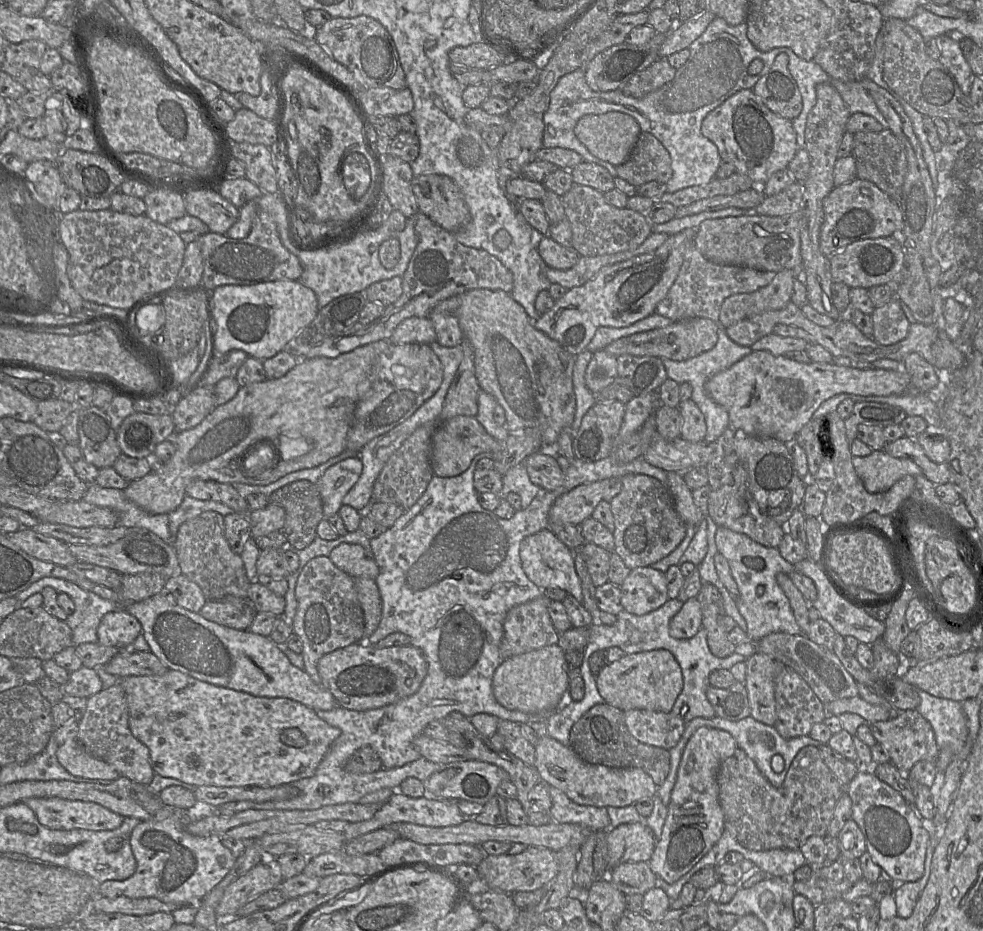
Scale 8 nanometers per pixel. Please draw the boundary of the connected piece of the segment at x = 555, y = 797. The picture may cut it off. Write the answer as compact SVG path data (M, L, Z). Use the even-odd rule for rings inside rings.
M548 785L548 789L552 799L549 815L553 821L578 824L591 831L608 830L610 828L611 821L607 807L580 805L572 801L560 789L551 785Z

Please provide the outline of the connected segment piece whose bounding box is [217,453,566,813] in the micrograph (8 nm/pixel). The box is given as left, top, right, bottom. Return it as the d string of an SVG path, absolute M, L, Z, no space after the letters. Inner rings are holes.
M491 453L477 455L468 469L458 476L439 477L434 475L421 498L392 527L378 537L370 540L361 529L348 532L332 541L317 536L309 546L297 552L299 567L286 578L288 590L284 597L285 611L281 616L288 625L293 625L297 611L295 587L303 567L315 557L329 557L331 551L341 543L360 545L368 551L372 551L373 558L379 567L379 575L375 582L382 600L382 615L379 625L364 642L374 646L395 632L408 635L411 638L411 646L421 649L424 653L427 662L427 675L416 693L381 708L355 711L337 706L327 711L314 710L320 719L339 728L341 735L332 743L311 777L282 784L296 787L299 791L297 796L281 801L231 801L217 808L231 809L235 813L248 809L315 810L327 805L357 803L365 795L381 789L397 790L401 782L409 777L425 781L442 765L422 757L414 748L413 740L423 733L424 728L430 722L441 721L452 712L459 712L468 718L479 713L487 713L499 719L519 724L546 722L551 715L550 712L526 713L509 710L502 706L494 696L492 679L496 669L502 663L500 644L503 637L503 621L507 612L516 605L542 596L542 589L531 582L522 569L520 544L526 537L549 528L549 510L554 501L566 493L566 489L564 485L551 491L541 488L528 507L515 511L510 519L500 518L493 511L481 507L477 499L478 492L473 485L477 463L486 457L493 460L494 455ZM365 746L370 746L377 752L383 768L373 773L364 774L346 772L343 767L347 760L356 750Z

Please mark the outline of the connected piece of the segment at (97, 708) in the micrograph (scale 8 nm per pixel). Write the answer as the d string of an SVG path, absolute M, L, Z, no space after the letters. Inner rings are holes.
M119 682L87 698L85 713L78 722L77 740L86 752L113 766L120 776L131 781L147 786L155 775L149 749L130 731L127 698Z

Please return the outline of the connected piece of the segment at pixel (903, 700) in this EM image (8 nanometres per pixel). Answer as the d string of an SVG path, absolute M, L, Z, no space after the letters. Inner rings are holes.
M836 632L832 651L857 683L865 685L888 701L898 712L917 709L921 698L915 686L906 683L899 676L876 676L865 669L855 655L848 651L844 639Z

